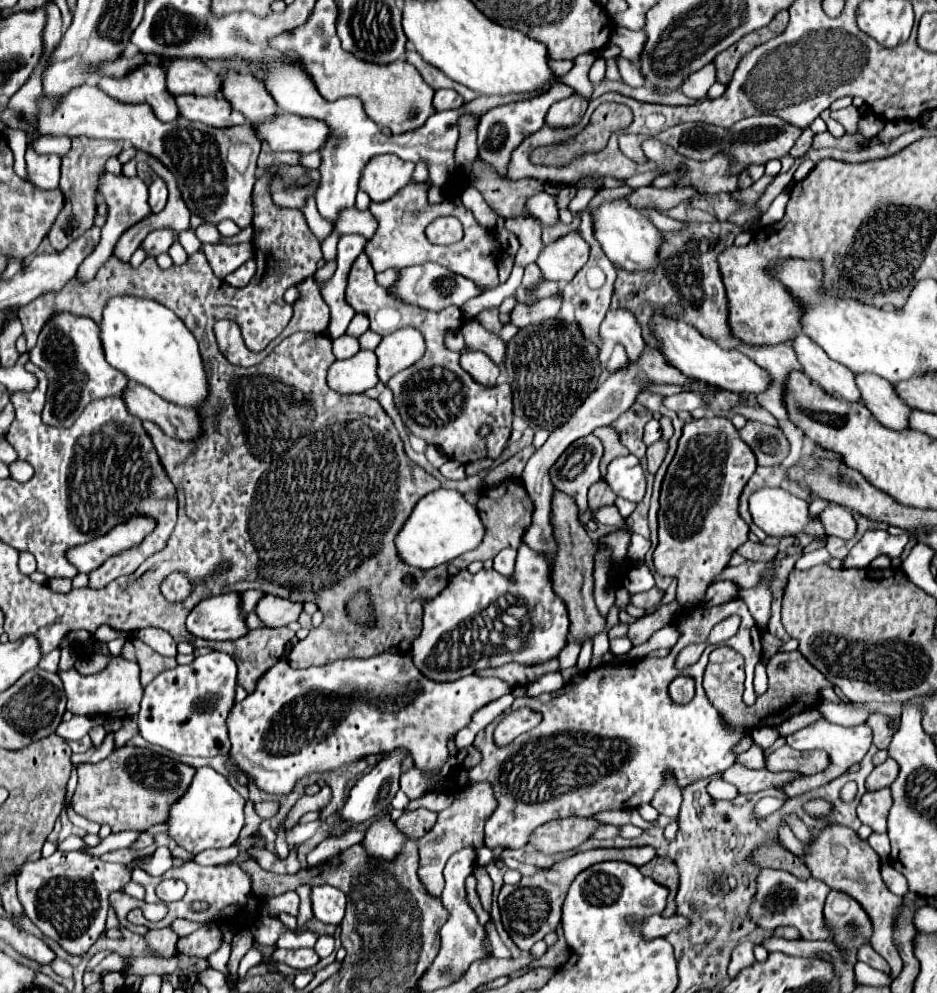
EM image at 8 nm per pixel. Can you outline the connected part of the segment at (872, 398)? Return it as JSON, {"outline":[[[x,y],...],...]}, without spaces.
{"outline":[[[857,374],[857,386],[865,396],[865,406],[891,430],[907,430],[913,408],[897,394],[895,386],[875,374]]]}

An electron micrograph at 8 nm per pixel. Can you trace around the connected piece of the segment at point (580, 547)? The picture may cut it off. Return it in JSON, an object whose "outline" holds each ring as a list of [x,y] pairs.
{"outline":[[[553,490],[551,524],[553,524],[555,542],[557,542],[557,552],[553,558],[553,574],[551,574],[555,578],[553,590],[565,600],[569,608],[571,636],[577,642],[583,642],[585,638],[593,640],[601,630],[605,630],[605,620],[599,614],[593,600],[593,564],[595,564],[597,544],[587,536],[583,524],[577,520],[577,504],[573,496],[567,496],[561,490]]]}

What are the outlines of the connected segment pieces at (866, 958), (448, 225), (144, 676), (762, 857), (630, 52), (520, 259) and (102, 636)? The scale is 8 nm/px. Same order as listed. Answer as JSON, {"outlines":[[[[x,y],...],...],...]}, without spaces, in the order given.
{"outlines":[[[[867,944],[865,948],[861,948],[861,952],[859,952],[859,960],[861,962],[867,962],[869,966],[873,966],[873,968],[877,968],[877,970],[883,970],[883,972],[889,972],[889,964]]],[[[441,216],[427,226],[425,234],[433,244],[453,244],[463,238],[463,228],[455,216]]],[[[141,656],[141,662],[139,660],[133,660],[133,662],[137,662],[141,668],[141,684],[143,686],[147,686],[163,670],[177,666],[175,658],[165,658],[165,656]]],[[[769,844],[765,848],[759,848],[755,852],[755,862],[759,862],[761,868],[779,868],[779,870],[787,870],[793,876],[797,876],[799,880],[807,880],[811,878],[809,868],[805,866],[805,862],[797,856],[793,856],[791,852],[787,852],[783,846],[779,844]]],[[[615,28],[611,42],[621,48],[623,58],[627,58],[629,62],[639,62],[641,52],[643,52],[645,42],[647,42],[647,36],[645,36],[645,30],[629,32],[627,28]]],[[[527,216],[509,218],[505,220],[505,228],[519,238],[520,248],[515,256],[514,265],[525,267],[536,262],[537,254],[541,250],[541,226]]],[[[99,626],[97,632],[95,632],[95,638],[97,638],[99,642],[107,642],[107,640],[113,640],[113,638],[123,638],[123,636],[127,636],[127,634],[117,632],[117,630],[109,628],[109,626]]]]}

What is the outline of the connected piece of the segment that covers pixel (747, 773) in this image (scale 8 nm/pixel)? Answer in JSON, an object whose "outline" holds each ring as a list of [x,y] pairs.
{"outline":[[[733,764],[723,772],[723,780],[737,786],[741,794],[747,792],[761,792],[771,788],[783,788],[785,784],[791,784],[795,778],[799,778],[799,772],[769,772],[769,770],[747,770],[739,764]]]}

